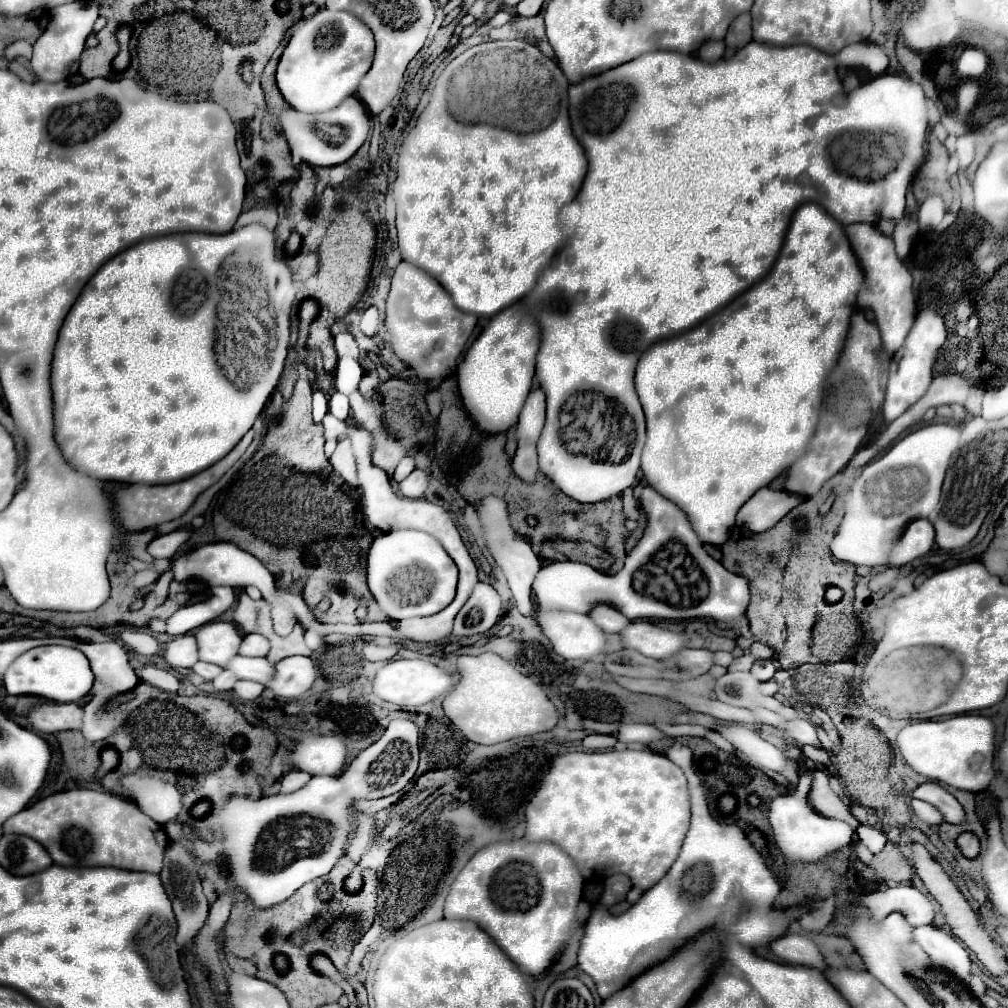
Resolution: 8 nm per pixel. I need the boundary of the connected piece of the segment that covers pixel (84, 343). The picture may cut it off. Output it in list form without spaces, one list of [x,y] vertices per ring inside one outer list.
[[[247,225],[225,235],[177,233],[139,241],[109,259],[87,281],[63,321],[51,361],[55,443],[75,471],[117,483],[175,483],[223,459],[251,429],[273,391],[267,393],[267,387],[239,391],[223,379],[213,351],[215,303],[221,297],[217,271],[237,247],[265,251],[263,265],[285,265],[275,257],[273,233],[261,225]]]

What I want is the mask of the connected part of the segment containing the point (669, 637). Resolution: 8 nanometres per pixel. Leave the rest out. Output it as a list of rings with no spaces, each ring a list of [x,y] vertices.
[[[633,621],[621,633],[621,641],[625,649],[635,649],[645,657],[665,659],[681,651],[685,645],[685,637],[673,633],[669,629],[661,629],[649,621]]]

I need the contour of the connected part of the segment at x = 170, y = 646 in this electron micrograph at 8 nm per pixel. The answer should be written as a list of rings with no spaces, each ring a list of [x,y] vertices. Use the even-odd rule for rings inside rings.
[[[181,635],[181,637],[175,637],[175,639],[167,641],[163,657],[169,663],[169,667],[173,667],[173,669],[193,667],[197,663],[195,637],[193,635]]]

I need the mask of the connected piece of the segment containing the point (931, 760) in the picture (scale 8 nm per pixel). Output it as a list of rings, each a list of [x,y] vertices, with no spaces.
[[[955,715],[943,721],[915,721],[897,733],[897,745],[913,771],[951,785],[955,789],[979,793],[989,787],[993,779],[993,723],[981,715]]]

